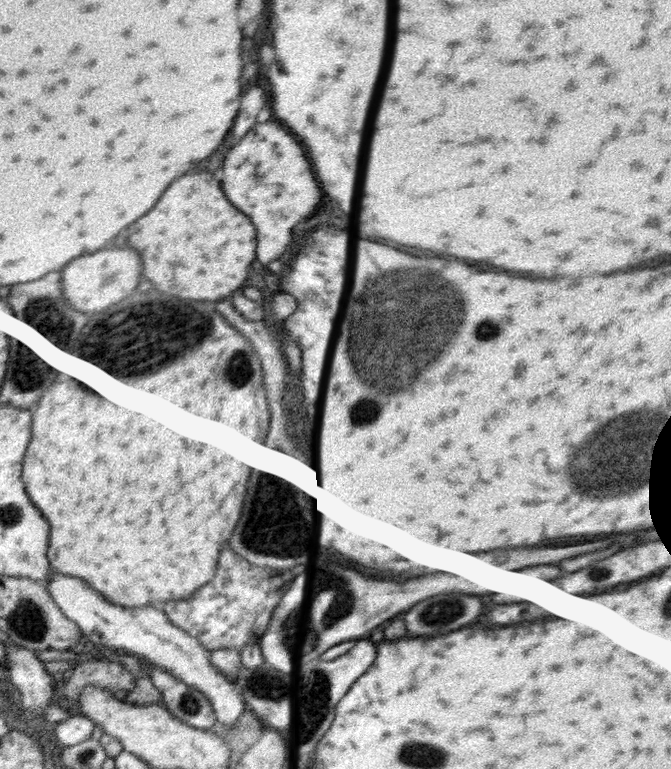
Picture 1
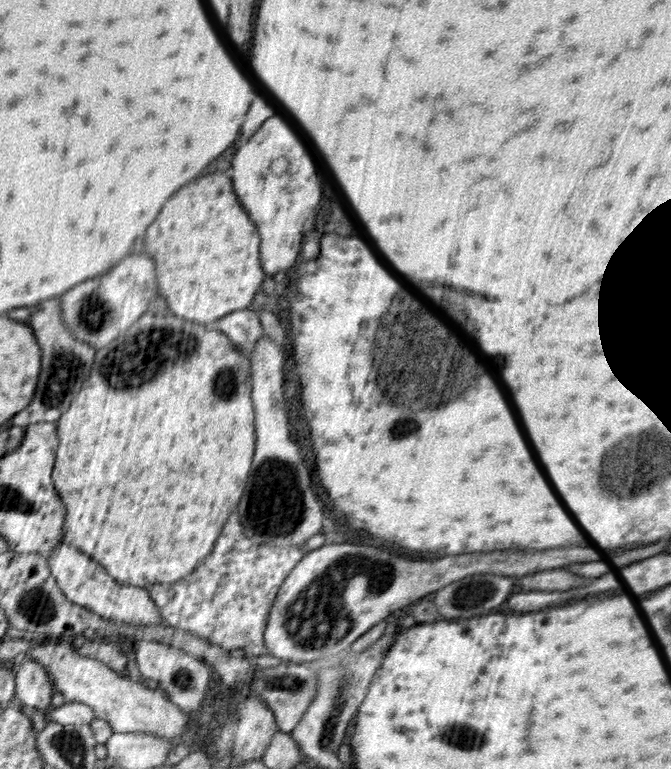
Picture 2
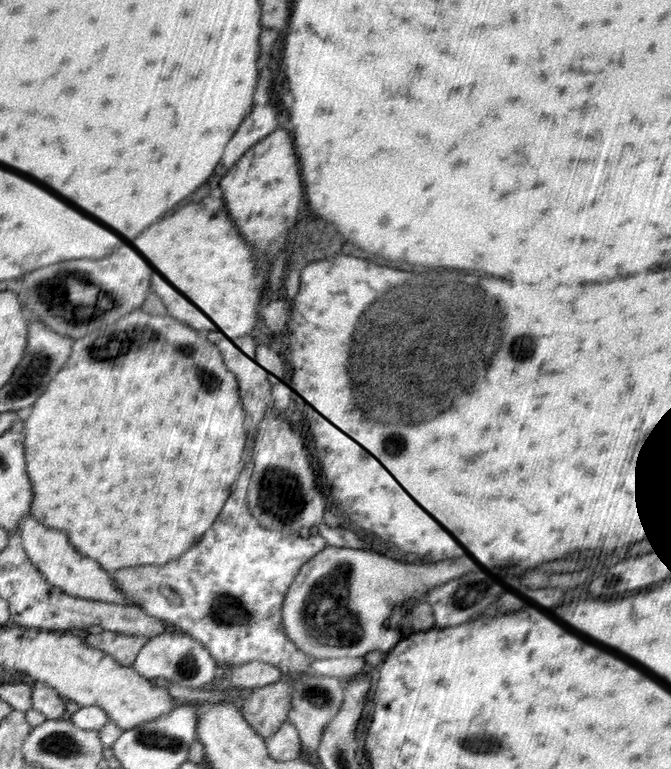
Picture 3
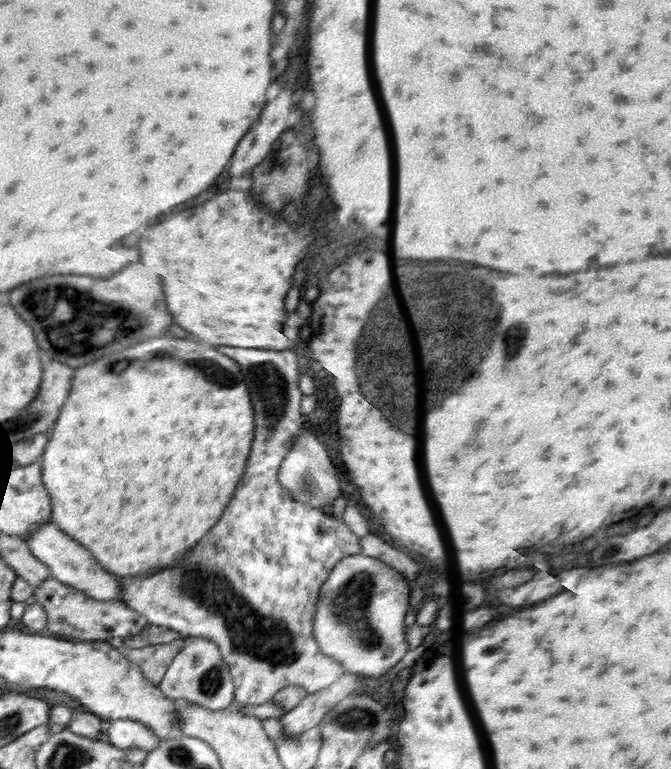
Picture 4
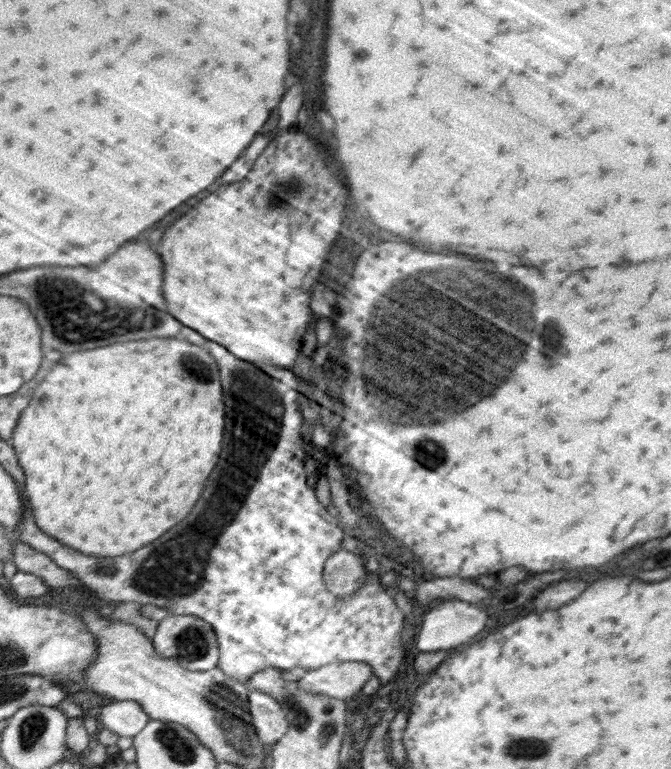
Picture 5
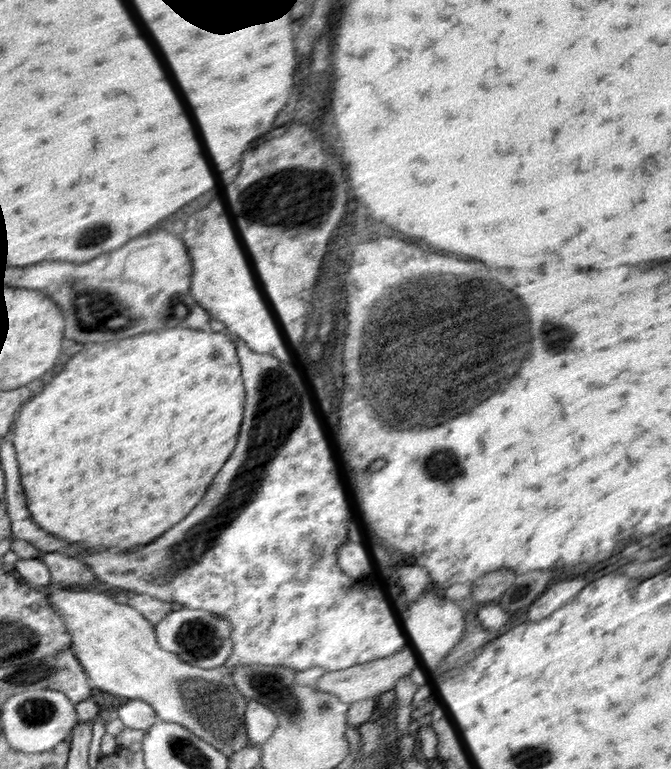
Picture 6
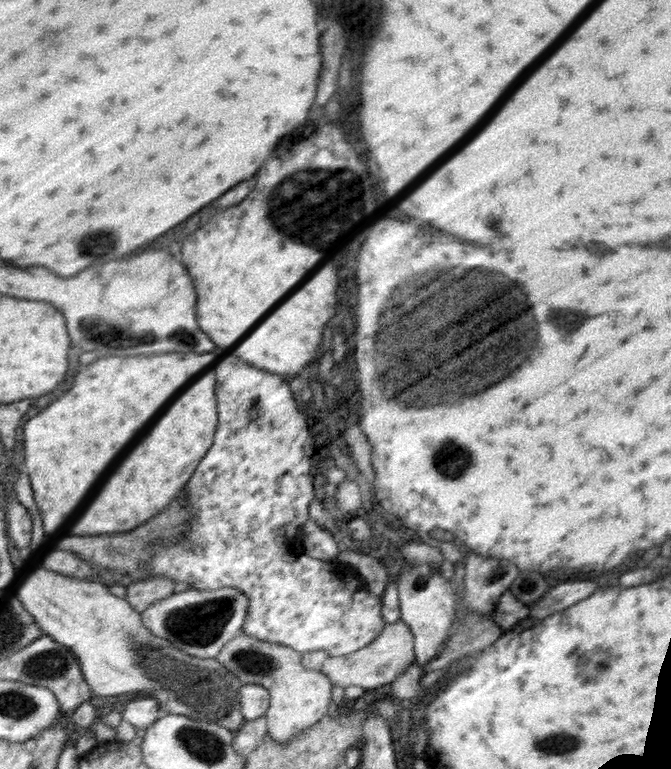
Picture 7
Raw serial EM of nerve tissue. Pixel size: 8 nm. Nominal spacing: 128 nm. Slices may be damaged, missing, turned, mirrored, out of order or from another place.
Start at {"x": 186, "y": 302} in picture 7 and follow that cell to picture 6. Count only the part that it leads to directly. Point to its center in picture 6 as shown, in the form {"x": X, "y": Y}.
{"x": 151, "y": 275}

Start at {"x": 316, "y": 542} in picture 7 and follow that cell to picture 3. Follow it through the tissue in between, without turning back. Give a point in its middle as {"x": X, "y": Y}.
{"x": 337, "y": 609}

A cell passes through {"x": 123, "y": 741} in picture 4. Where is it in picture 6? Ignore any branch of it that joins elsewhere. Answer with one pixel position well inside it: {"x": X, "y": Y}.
{"x": 139, "y": 715}

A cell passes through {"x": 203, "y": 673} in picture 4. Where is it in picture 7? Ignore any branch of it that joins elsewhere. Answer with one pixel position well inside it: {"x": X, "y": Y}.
{"x": 198, "y": 622}

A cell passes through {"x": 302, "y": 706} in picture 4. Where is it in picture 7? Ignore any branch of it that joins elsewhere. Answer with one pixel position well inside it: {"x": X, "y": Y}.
{"x": 374, "y": 668}

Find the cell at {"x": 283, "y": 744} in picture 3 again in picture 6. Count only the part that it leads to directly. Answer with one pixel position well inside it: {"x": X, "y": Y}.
{"x": 260, "y": 722}

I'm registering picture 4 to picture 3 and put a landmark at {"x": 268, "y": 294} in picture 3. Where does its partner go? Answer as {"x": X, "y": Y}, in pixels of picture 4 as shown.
{"x": 280, "y": 296}

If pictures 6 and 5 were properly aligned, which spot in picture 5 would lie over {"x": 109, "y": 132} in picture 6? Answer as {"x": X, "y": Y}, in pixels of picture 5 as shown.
{"x": 97, "y": 139}

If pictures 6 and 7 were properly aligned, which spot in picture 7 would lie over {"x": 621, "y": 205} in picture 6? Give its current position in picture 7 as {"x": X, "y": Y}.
{"x": 623, "y": 194}

